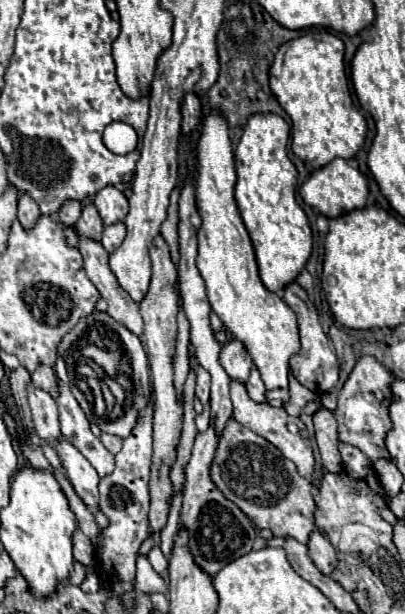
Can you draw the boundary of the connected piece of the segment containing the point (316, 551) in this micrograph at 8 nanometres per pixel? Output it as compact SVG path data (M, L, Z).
M313 532L313 536L307 542L309 546L309 556L313 560L313 564L325 574L331 576L335 566L337 566L337 550L333 548L333 544L321 536L319 532Z

